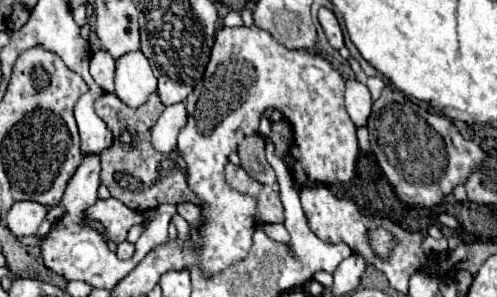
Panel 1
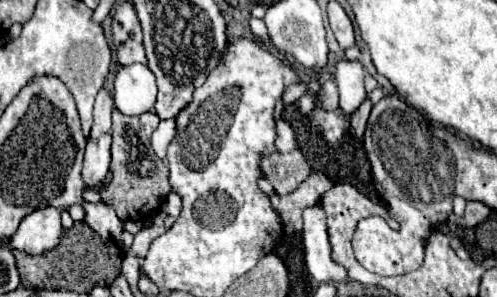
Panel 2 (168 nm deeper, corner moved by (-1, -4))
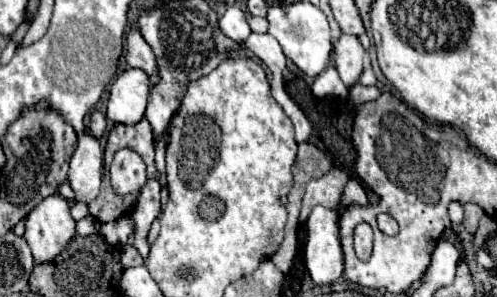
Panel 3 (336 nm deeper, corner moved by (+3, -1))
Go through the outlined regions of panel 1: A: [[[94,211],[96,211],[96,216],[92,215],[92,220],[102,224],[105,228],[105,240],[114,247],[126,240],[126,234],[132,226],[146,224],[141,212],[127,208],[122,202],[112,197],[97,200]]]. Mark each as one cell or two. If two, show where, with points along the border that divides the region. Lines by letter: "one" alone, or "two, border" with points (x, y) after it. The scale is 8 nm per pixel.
A: one

